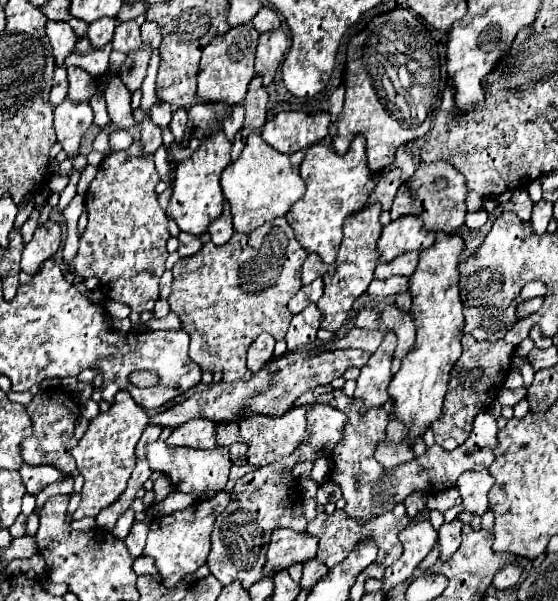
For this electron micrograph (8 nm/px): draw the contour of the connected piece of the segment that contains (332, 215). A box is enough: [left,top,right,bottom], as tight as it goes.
[286,135,376,263]

